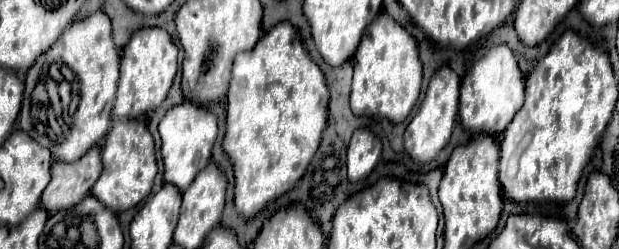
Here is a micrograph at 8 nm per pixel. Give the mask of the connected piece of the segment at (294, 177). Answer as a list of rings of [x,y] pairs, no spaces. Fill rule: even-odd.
[[[287,21],[267,31],[253,51],[237,55],[231,69],[231,83],[227,91],[227,131],[223,151],[227,153],[235,173],[235,209],[253,219],[271,201],[285,195],[305,175],[309,161],[319,149],[321,133],[327,125],[329,89],[325,75],[305,51],[295,27]]]

